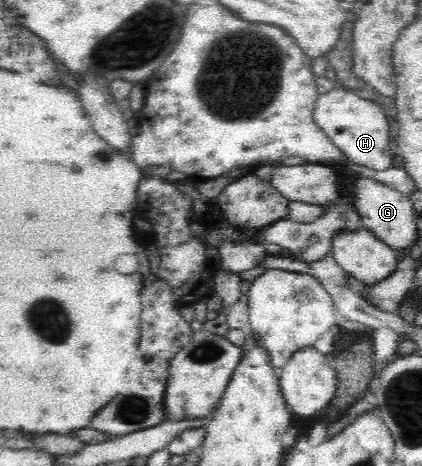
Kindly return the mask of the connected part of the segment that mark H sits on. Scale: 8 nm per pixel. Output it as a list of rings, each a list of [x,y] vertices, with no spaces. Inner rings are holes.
[[[335,87],[320,94],[313,111],[313,120],[325,134],[343,151],[350,163],[364,165],[376,171],[392,167],[390,156],[390,125],[386,114],[375,101],[364,99],[346,88]]]

